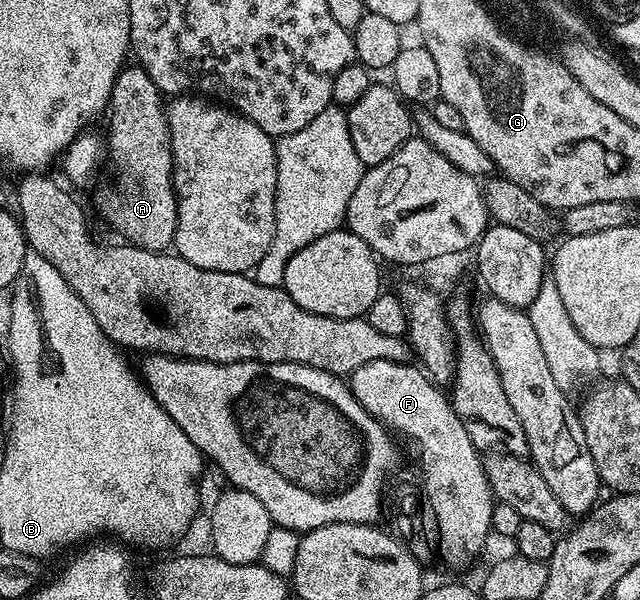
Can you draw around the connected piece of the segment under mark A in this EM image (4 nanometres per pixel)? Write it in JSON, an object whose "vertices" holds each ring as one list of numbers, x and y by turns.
{"vertices":[[138,64,124,65,119,71,117,80,113,84,113,92,111,93,111,101,109,103,109,115,111,114,111,127,107,130,107,138,105,134,105,154,115,161,115,187,104,196,99,202,99,210,107,217,107,222,115,230,120,230,124,234,126,241,133,246,139,246,142,250,157,250,167,252,172,249,175,241,175,229,179,223,179,204,175,197,175,187,173,185,173,167,171,165,171,133,169,132,169,124,167,123,167,112,165,109,165,95,163,91,157,88,157,84,153,84,153,80,149,76,149,72,145,72,142,66]]}

